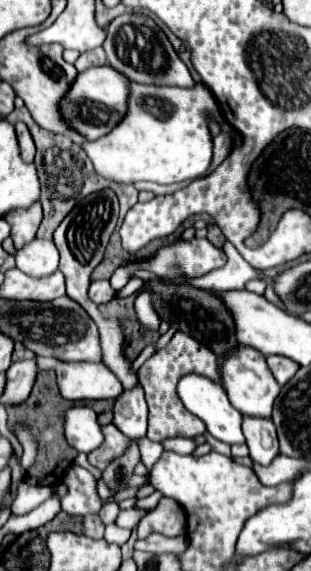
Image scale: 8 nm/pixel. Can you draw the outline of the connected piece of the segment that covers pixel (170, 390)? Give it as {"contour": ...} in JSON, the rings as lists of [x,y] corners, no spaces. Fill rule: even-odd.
{"contour":[[[177,331],[173,335],[173,339],[163,349],[159,349],[153,357],[149,357],[141,365],[141,369],[137,371],[139,383],[141,383],[143,391],[145,391],[145,399],[147,399],[147,405],[149,405],[147,437],[151,441],[161,443],[161,441],[173,439],[173,437],[197,437],[197,435],[203,435],[207,431],[203,421],[199,417],[191,415],[185,409],[185,405],[179,401],[179,395],[177,395],[179,379],[189,375],[189,373],[199,373],[199,375],[223,385],[221,365],[219,365],[217,355],[207,345],[203,345],[201,341],[197,341],[191,335],[181,333],[181,331]]]}

